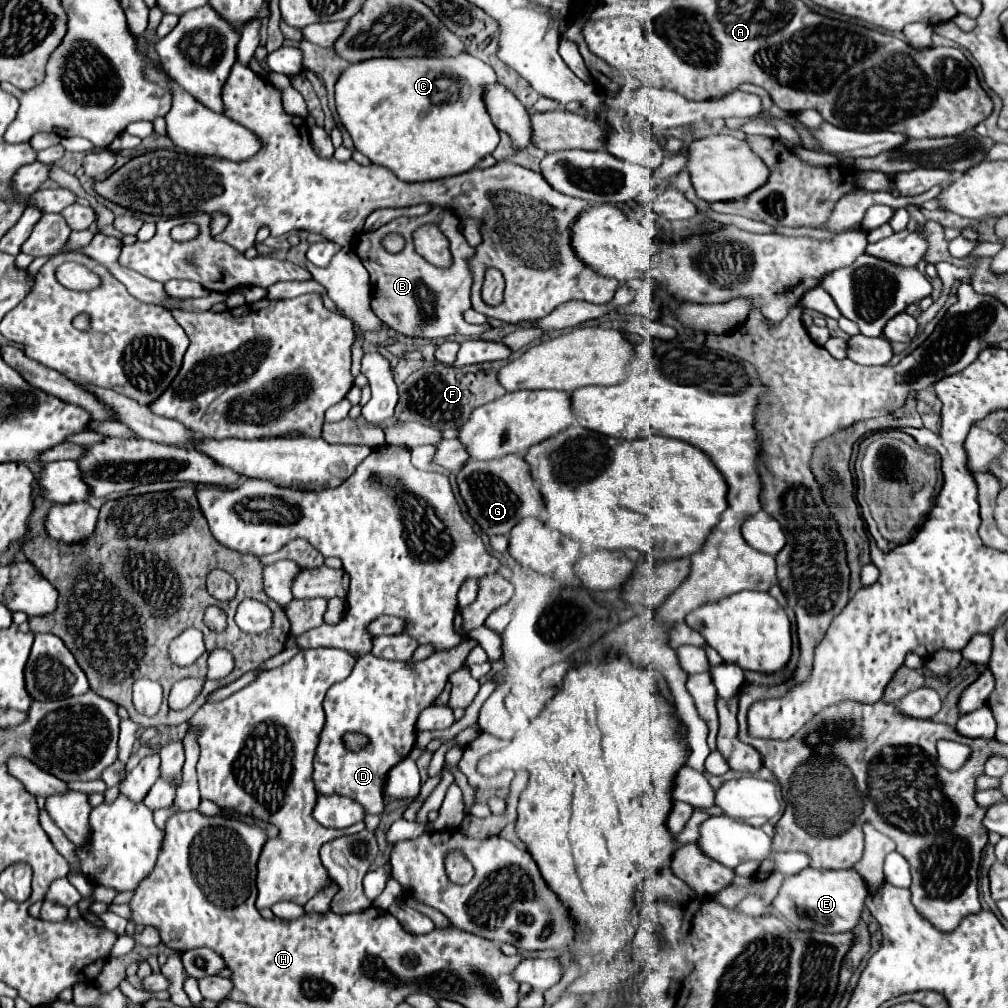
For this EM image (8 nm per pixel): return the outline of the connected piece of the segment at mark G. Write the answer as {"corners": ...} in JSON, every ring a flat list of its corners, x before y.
{"corners":[[506,455,490,461,470,459,456,475,460,495,468,507,470,517,480,525,488,537,508,535,510,529,526,517,540,517,542,497,538,487,532,483,528,465,520,455]]}

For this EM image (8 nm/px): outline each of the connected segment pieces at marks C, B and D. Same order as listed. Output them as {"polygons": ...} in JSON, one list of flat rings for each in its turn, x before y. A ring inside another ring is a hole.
{"polygons":[[[472,55,368,59,350,65,340,75,336,83,336,111,354,139,354,147,372,163,390,169,400,181,436,181,474,169,498,147,500,133,482,101,482,91,490,83,496,83,494,69]],[[434,207,430,213,422,217,402,217,402,219,392,219,390,223,374,229,374,231,364,231,356,239,352,247,354,255,360,259,366,271,370,273,370,287,372,287,372,309,374,313,382,319,382,323,396,333,404,337,420,337,420,339,446,339,450,335,464,335,474,339,480,337,482,333,490,331,491,325,486,322,482,325,468,325,464,321,463,313,470,309,470,285,472,285,472,275,468,271,466,259,475,254,472,245,464,239,460,231,460,219,444,207],[434,223,438,229,446,235,450,241,450,253,452,253,452,265,450,267,436,267,428,263,422,255,414,251,412,243,412,233,414,229],[382,229,388,229,388,233,402,233,406,239,404,251,390,255,382,253],[364,249,364,253,360,253]],[[464,639,458,647,448,649,448,651,436,651,432,653,428,659,416,663,414,667,408,667,404,663,398,661,386,661,374,655,362,655,350,677,332,685,330,691,326,693,324,699,324,711,326,711,326,725,320,733,320,743,316,749,316,757,314,757,314,783,316,783,316,791,322,795,344,795,350,797,354,801,358,801,366,813,382,813,384,811,384,785,386,785,386,777,390,773,390,769,394,765,398,765,402,759,406,759,410,755,410,751,414,749,416,743,416,717,418,713,432,705,434,699,442,693,448,675,452,671,456,671,458,667,464,665,464,659,468,657,470,649,476,645,474,639],[346,731,360,731,364,735,370,737,370,745,368,745,368,753,340,753,340,737]]]}

